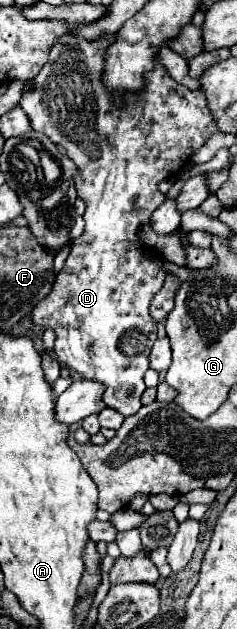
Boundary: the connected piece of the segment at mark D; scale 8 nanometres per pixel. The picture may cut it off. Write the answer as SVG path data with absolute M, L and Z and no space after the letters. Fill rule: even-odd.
M70 32L60 36L58 44L54 44L54 48L50 48L50 56L48 56L48 62L44 64L44 68L40 70L40 74L34 78L34 92L30 92L30 96L22 96L20 98L20 106L22 110L28 114L30 122L32 122L32 128L36 132L42 132L46 134L54 144L60 144L66 152L66 156L78 166L80 174L76 176L76 190L78 190L78 196L86 202L86 212L84 212L84 222L86 222L86 228L84 228L84 234L80 238L74 238L70 240L68 248L70 248L70 254L64 262L64 268L60 270L60 274L56 276L56 282L50 290L50 294L34 306L34 310L30 312L30 318L36 326L42 326L44 330L46 328L52 328L56 332L56 344L54 344L54 352L56 352L56 358L62 366L66 366L68 370L72 372L78 372L84 380L94 380L94 382L100 382L104 384L104 404L108 408L114 408L118 410L122 416L132 416L134 412L140 410L140 396L142 392L146 390L144 386L144 372L148 370L148 354L150 354L150 348L156 340L156 330L158 330L158 322L150 316L150 300L154 298L154 294L162 288L164 280L170 276L162 264L166 262L164 258L158 258L158 256L148 256L142 248L142 242L138 238L138 230L142 224L148 224L152 212L166 200L164 194L158 190L158 184L166 178L170 178L176 170L182 170L186 164L188 164L188 158L212 136L218 132L216 128L216 122L214 122L214 116L210 114L208 106L206 106L206 96L204 96L204 90L194 90L190 92L188 88L182 88L180 84L176 84L170 76L166 76L166 70L162 68L160 62L156 62L154 70L146 74L146 88L140 96L130 96L128 102L124 104L120 98L118 102L112 102L110 98L110 92L106 90L106 86L100 82L100 76L102 76L102 70L104 70L104 52L108 48L108 44L114 40L114 36L106 36L104 40L96 40L96 42L88 42L88 40L82 40L82 38L74 38Z

